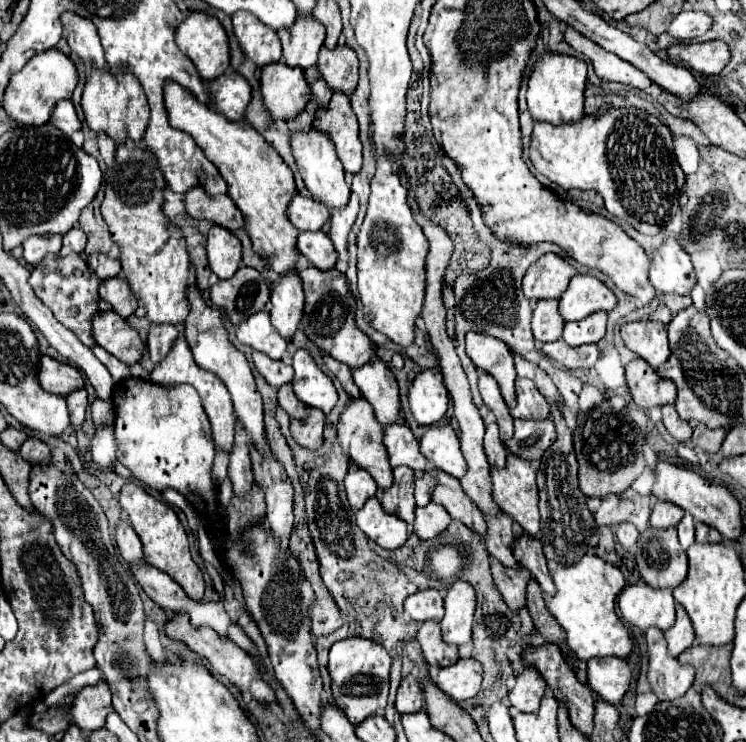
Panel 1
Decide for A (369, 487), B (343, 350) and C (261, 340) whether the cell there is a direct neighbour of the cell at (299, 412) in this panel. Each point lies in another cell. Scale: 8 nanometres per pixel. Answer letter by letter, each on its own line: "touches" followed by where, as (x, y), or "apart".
A: apart
B: apart
C: apart

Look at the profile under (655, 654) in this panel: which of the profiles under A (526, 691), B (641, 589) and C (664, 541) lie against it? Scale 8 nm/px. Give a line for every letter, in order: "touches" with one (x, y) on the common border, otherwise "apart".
A: apart
B: touches (653, 626)
C: apart

